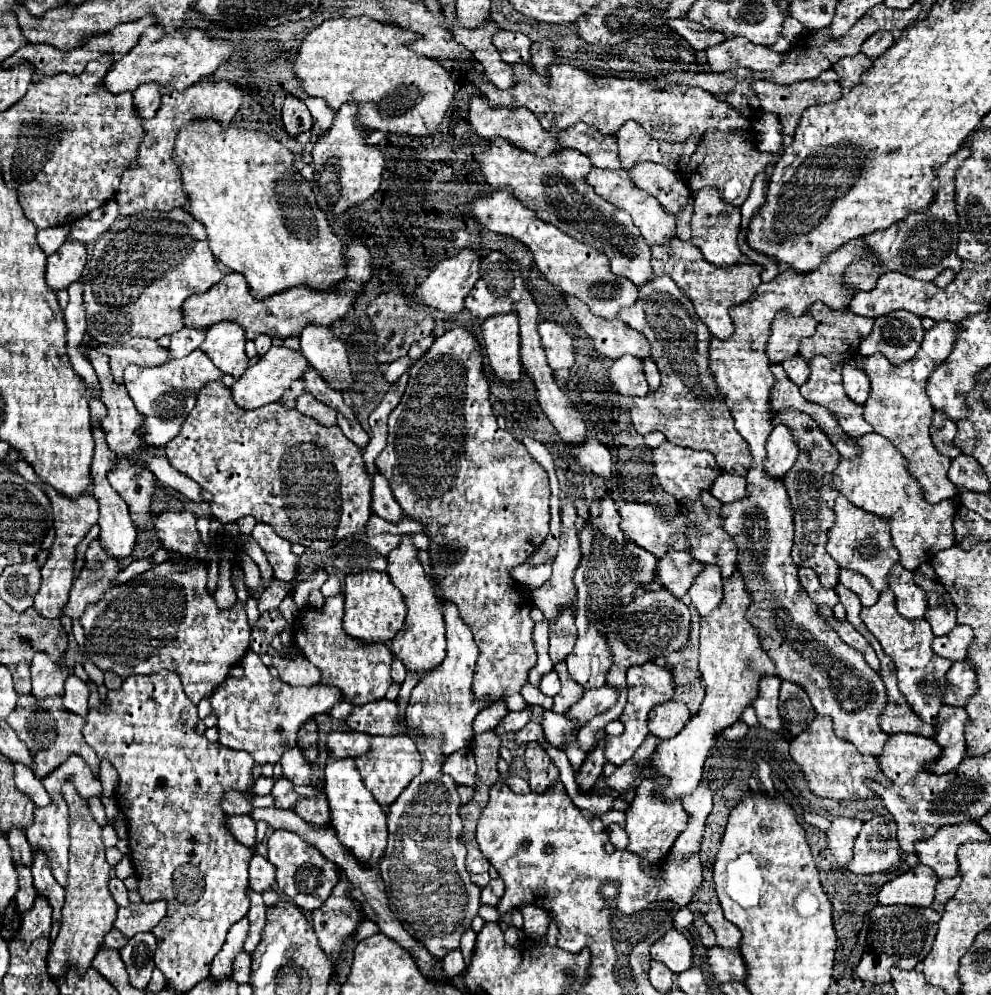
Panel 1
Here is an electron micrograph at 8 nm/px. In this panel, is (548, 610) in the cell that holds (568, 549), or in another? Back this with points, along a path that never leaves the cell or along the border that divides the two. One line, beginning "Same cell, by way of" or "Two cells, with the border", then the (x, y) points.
Same cell, by way of (559, 581)

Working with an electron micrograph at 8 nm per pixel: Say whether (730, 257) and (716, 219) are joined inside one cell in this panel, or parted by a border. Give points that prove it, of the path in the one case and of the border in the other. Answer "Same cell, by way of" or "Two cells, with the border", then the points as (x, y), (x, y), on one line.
Same cell, by way of (715, 255)

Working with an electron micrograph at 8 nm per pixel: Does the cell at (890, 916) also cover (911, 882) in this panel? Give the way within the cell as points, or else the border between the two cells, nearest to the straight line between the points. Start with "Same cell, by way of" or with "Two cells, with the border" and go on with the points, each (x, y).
Two cells, with the border (879, 904), (884, 906), (897, 906), (901, 904), (910, 905), (911, 907), (930, 907), (933, 904), (935, 889), (940, 878)

